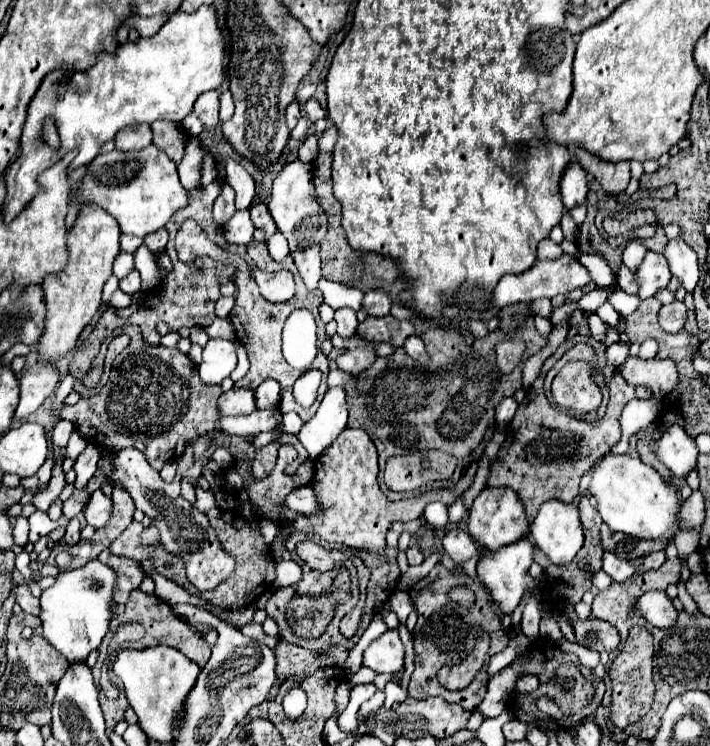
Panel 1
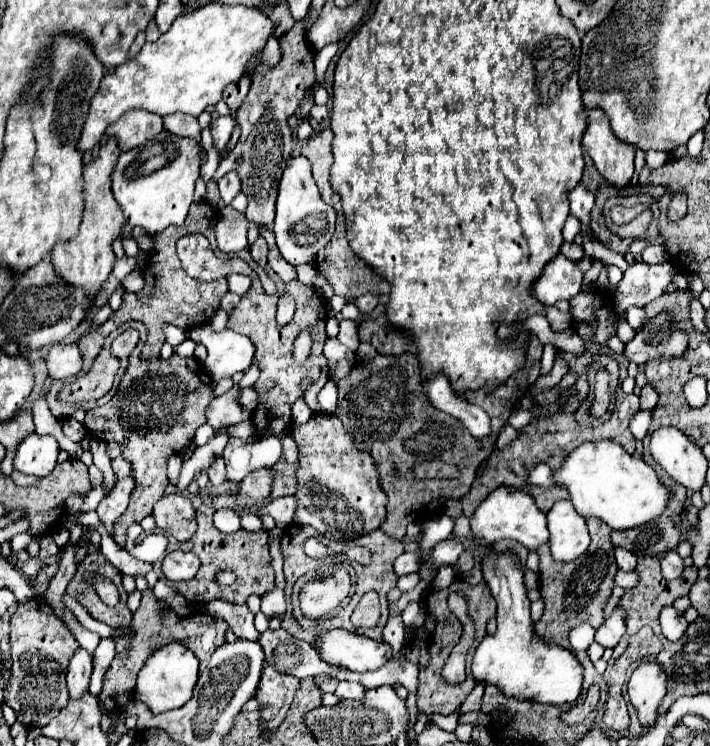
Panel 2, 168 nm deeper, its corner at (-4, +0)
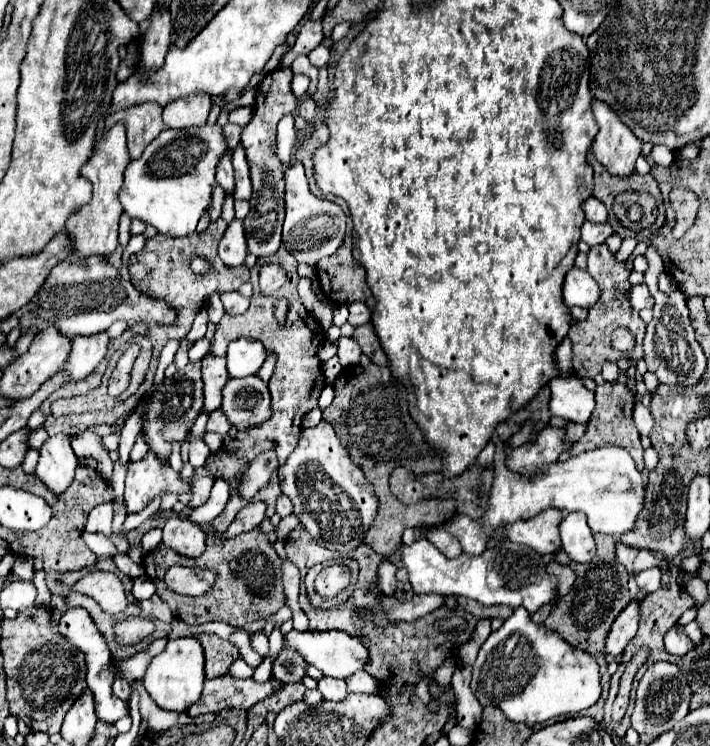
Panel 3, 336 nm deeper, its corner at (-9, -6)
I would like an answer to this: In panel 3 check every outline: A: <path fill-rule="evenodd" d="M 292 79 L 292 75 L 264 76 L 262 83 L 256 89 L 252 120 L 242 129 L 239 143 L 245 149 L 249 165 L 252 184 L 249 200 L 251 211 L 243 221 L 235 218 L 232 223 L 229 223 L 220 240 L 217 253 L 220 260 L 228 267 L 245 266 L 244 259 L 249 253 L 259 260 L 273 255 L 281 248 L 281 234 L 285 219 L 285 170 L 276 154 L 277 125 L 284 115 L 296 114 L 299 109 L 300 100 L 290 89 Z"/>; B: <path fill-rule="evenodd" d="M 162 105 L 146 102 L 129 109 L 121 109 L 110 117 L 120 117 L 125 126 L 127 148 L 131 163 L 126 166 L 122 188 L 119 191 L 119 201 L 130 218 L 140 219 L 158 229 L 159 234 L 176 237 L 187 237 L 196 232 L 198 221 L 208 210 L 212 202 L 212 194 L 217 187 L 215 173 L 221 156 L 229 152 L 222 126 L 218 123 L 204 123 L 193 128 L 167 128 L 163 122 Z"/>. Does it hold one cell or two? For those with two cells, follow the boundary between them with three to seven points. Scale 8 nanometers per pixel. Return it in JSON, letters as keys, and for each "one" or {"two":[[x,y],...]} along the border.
{"A":{"two":[[243,221],[242,225],[248,253]]},"B":{"two":[[165,126],[145,147],[140,156],[131,160]]}}

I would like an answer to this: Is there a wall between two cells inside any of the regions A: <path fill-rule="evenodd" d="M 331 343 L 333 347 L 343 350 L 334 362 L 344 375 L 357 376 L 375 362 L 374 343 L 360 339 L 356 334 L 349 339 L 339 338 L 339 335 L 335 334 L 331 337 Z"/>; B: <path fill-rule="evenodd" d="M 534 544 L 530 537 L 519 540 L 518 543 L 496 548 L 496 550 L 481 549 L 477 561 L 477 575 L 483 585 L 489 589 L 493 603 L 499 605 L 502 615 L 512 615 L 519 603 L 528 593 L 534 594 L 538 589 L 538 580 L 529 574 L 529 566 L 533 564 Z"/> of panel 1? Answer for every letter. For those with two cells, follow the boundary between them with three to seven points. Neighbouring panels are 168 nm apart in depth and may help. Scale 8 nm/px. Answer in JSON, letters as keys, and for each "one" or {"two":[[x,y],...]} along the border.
{"A":"one","B":"one"}

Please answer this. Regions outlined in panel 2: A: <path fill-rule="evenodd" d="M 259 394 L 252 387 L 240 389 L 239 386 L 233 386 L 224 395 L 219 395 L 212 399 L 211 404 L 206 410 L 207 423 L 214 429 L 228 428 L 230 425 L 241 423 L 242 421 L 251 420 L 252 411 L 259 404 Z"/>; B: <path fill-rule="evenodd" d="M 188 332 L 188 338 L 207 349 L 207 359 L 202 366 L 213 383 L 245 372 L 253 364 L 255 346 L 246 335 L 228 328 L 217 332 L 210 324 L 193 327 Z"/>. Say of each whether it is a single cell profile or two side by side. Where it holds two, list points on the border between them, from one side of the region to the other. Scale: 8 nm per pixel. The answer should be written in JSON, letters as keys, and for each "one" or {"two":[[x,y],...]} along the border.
{"A":{"two":[[240,389],[238,402],[251,412]]},"B":"one"}

